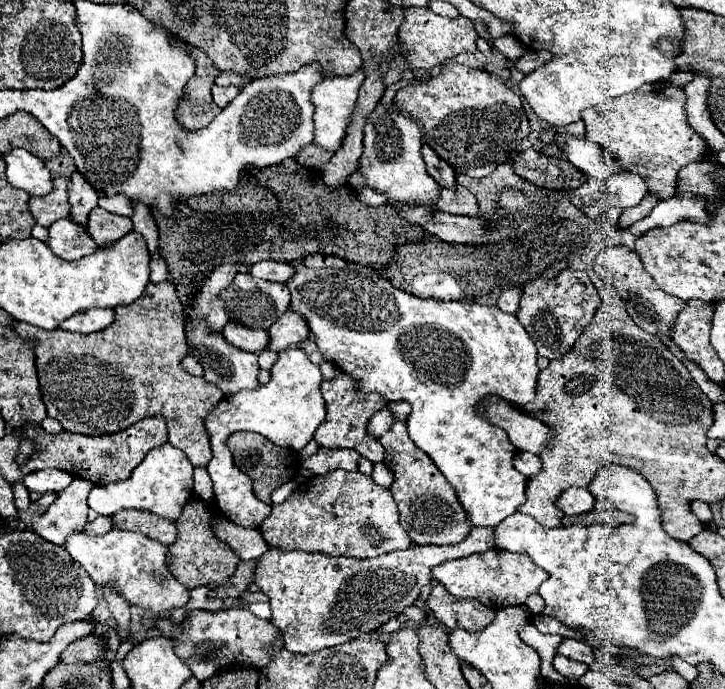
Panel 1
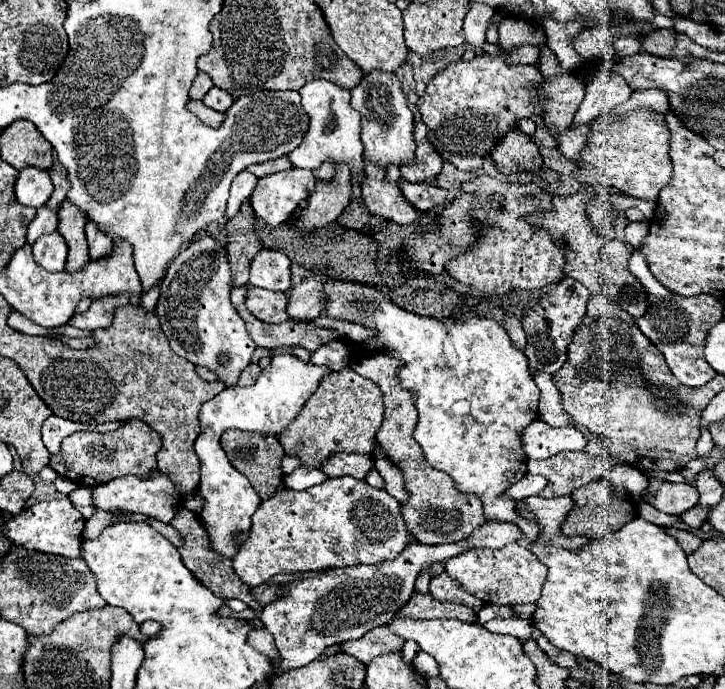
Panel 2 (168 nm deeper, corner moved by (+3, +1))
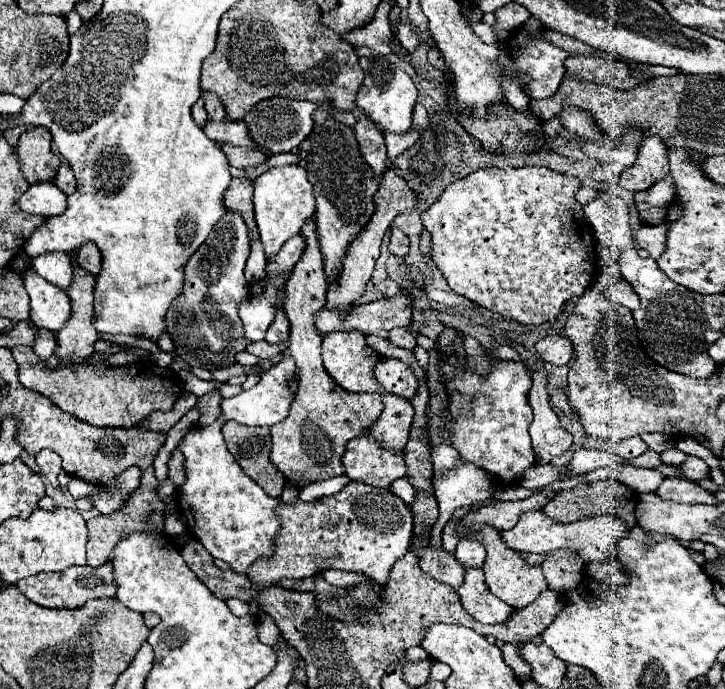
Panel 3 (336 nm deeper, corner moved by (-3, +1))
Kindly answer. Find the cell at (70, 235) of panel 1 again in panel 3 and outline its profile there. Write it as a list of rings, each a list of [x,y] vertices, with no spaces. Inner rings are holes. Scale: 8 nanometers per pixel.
[[[47,252],[31,260],[31,266],[37,270],[39,276],[47,278],[47,282],[67,288],[71,282],[71,260],[69,254],[59,254],[59,252]]]

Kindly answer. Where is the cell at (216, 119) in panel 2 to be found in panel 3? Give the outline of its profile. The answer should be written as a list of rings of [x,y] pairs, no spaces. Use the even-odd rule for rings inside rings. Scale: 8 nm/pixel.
[[[207,120],[207,124],[203,126],[205,134],[215,140],[215,142],[221,142],[221,144],[229,144],[229,146],[245,146],[245,148],[257,148],[255,142],[247,136],[247,128],[245,128],[245,122],[239,120],[239,122],[211,122]]]

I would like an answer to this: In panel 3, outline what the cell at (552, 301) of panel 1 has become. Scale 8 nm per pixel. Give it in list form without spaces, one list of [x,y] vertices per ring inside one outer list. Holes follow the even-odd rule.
[[[551,332],[545,338],[541,338],[535,344],[535,350],[545,362],[553,366],[565,366],[573,358],[573,342],[565,334],[557,334],[557,332]]]

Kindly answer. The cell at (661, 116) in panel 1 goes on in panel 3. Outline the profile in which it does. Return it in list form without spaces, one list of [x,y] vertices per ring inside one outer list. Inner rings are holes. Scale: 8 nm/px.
[[[651,136],[641,142],[637,162],[621,172],[619,184],[631,192],[643,192],[665,176],[669,176],[667,146],[663,146],[659,136]]]

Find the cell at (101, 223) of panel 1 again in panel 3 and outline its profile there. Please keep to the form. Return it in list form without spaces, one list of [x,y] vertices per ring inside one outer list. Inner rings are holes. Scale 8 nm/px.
[[[85,242],[85,244],[79,248],[77,262],[79,262],[79,266],[83,266],[85,270],[89,270],[91,274],[99,274],[103,258],[101,258],[101,254],[99,254],[99,248],[97,248],[93,242]]]

